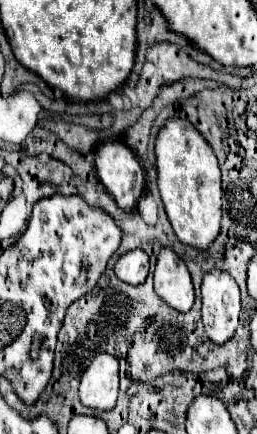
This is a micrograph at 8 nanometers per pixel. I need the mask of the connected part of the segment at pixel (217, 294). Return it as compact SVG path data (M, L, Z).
M209 270L201 284L203 326L215 344L233 338L239 324L239 286L223 270Z

